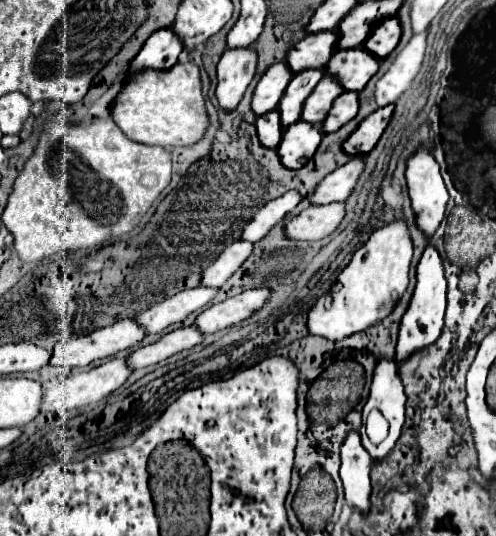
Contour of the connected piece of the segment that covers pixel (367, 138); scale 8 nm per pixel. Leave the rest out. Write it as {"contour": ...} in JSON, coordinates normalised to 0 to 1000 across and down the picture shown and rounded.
{"contour":[[[794,194],[786,198],[774,198],[774,201],[762,201],[754,213],[746,213],[742,220],[734,220],[726,228],[726,235],[710,246],[710,254],[694,265],[694,280],[702,280],[702,287],[742,287],[758,265],[766,261],[770,246],[778,243],[786,220],[790,220],[790,209],[794,209]]]}

